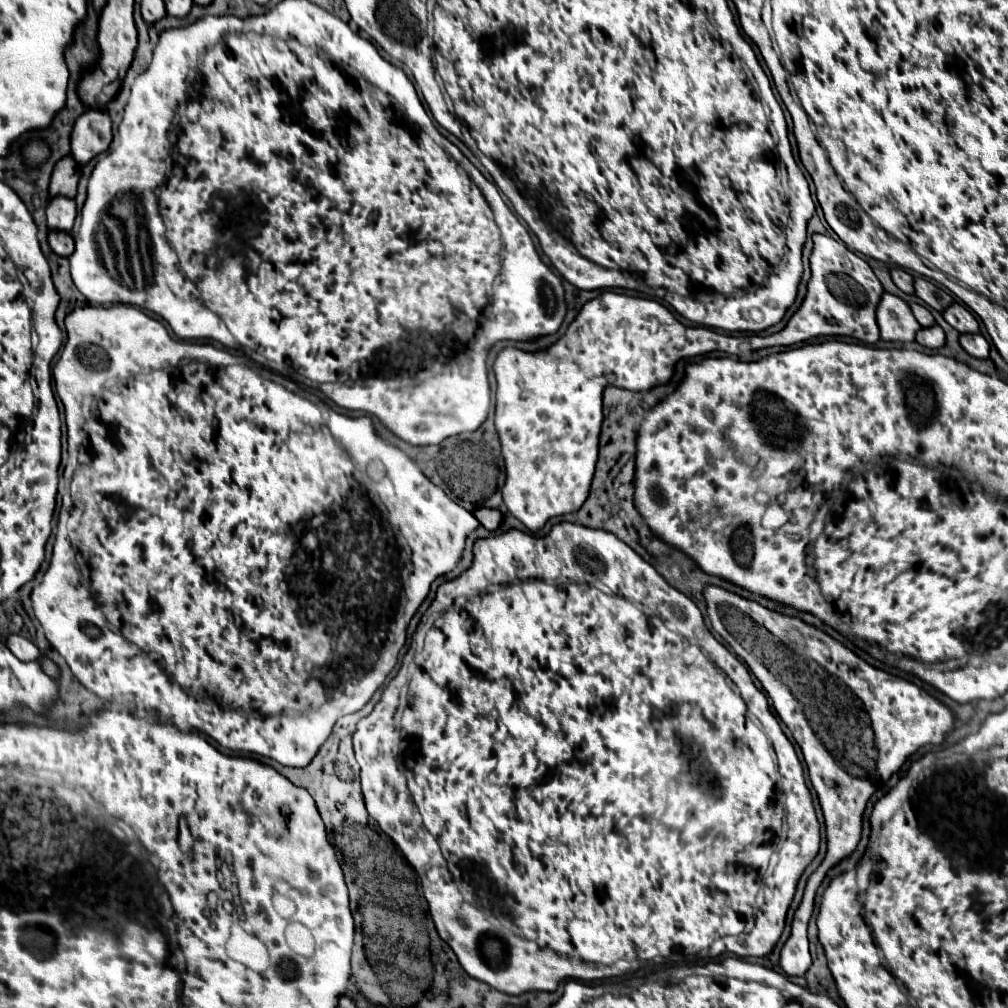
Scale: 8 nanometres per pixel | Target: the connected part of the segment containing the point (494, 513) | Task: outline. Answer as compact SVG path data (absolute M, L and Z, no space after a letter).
M478 508L478 510L474 510L474 516L486 530L496 530L504 518L504 514L500 510L492 510L492 508Z

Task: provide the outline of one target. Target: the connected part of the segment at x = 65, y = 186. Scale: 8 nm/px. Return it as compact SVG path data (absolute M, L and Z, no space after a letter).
M64 156L52 174L50 180L50 194L54 196L66 196L66 198L74 198L76 196L76 188L78 188L78 180L80 180L80 166L76 164L76 160L72 156Z

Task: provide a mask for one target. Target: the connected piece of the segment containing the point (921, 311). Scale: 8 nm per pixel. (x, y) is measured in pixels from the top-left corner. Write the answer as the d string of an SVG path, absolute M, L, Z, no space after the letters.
M910 302L910 308L912 308L912 314L916 316L916 320L920 322L920 326L928 328L928 326L936 324L936 322L934 322L934 316L932 316L924 306L920 306L920 304L916 304L916 302Z

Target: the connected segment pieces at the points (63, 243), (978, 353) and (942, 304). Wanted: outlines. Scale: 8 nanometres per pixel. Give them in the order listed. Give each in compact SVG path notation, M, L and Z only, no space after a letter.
M52 230L48 234L48 242L52 246L52 250L60 256L70 256L74 252L74 238L70 232L62 232L62 230Z
M962 334L960 344L968 354L972 354L976 358L988 358L990 344L982 334Z
M922 276L914 278L914 290L920 300L924 300L928 306L932 306L938 312L944 312L954 302L954 298L946 290L938 288L934 282L930 282Z

